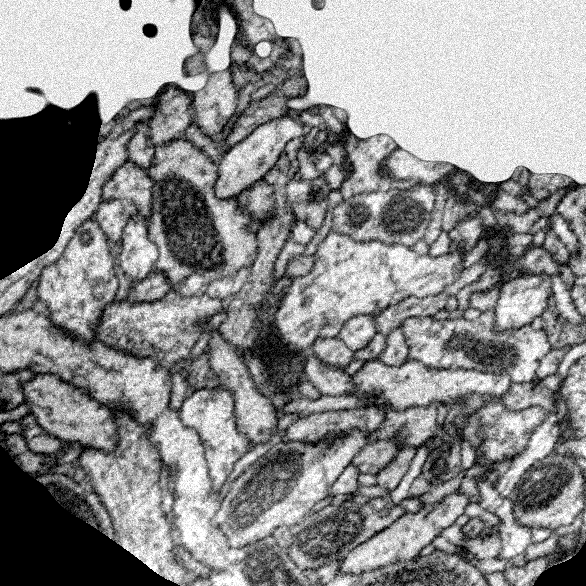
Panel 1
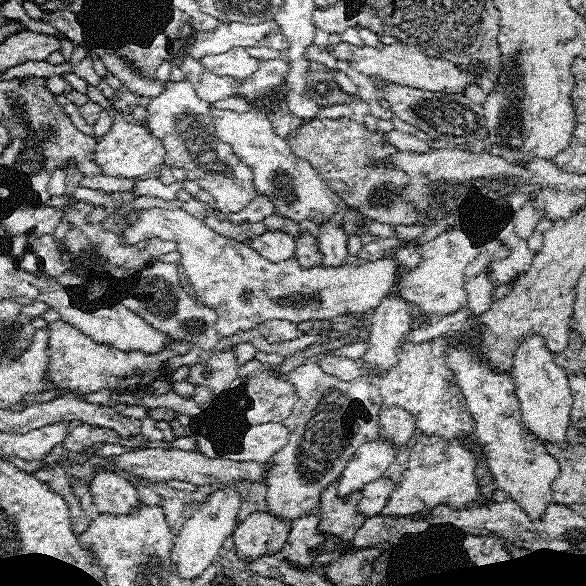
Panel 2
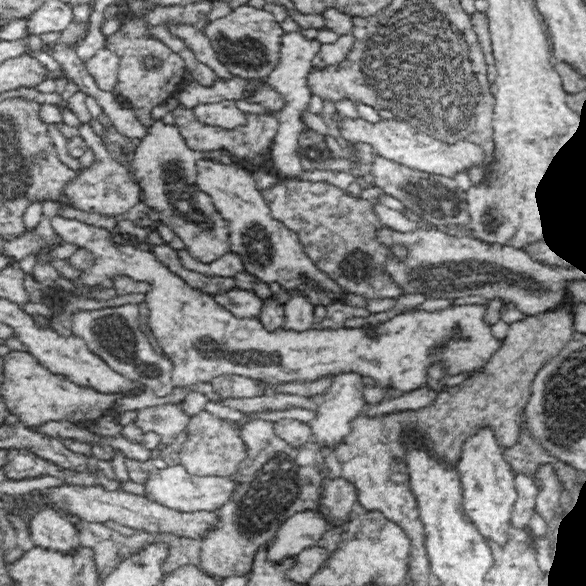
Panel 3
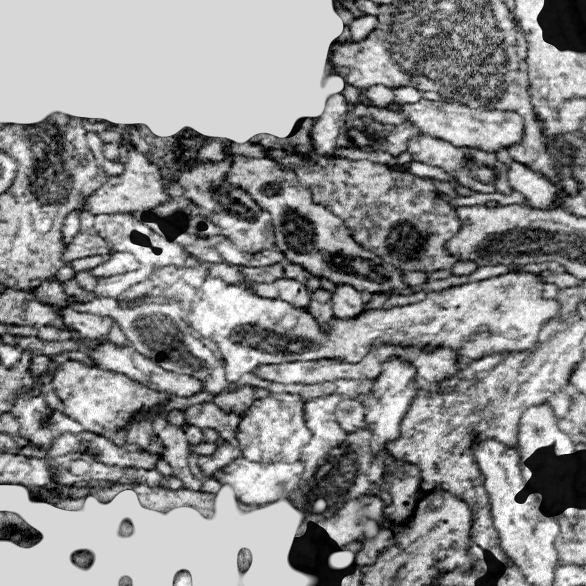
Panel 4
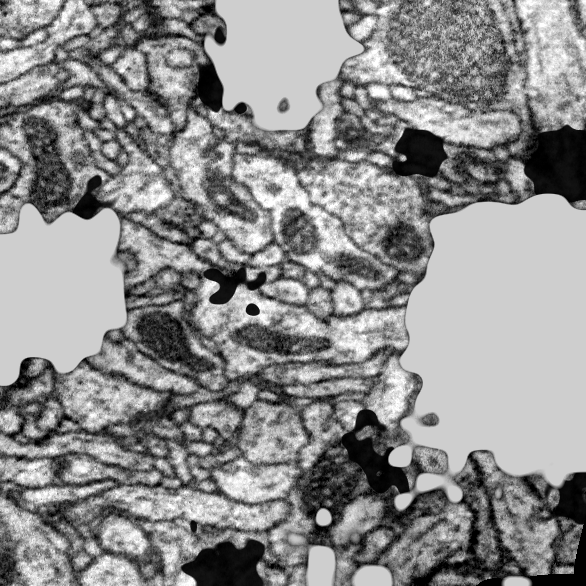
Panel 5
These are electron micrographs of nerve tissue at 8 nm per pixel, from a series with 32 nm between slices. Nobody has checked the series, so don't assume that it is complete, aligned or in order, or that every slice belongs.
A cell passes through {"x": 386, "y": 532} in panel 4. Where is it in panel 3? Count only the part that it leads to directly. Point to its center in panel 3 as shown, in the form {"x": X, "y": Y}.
{"x": 308, "y": 563}

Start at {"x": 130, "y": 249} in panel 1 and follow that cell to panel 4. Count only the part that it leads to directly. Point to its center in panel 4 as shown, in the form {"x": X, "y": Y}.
{"x": 356, "y": 519}

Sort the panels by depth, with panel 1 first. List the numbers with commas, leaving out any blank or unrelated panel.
1, 2, 3, 5, 4

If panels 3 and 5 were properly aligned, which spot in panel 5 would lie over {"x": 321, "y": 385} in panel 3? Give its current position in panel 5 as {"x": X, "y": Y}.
{"x": 374, "y": 366}

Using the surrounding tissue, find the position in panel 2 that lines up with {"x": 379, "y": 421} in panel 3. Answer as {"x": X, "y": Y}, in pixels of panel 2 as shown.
{"x": 427, "y": 346}

